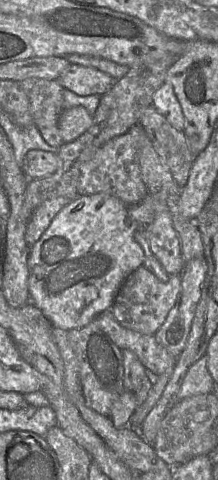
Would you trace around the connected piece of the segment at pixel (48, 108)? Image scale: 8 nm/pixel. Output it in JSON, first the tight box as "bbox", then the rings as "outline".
{"bbox":[18,78,64,146],"outline":[[[28,78],[18,81],[29,97],[35,125],[43,139],[51,146],[64,144],[58,119],[63,108],[64,87],[57,79]]]}

